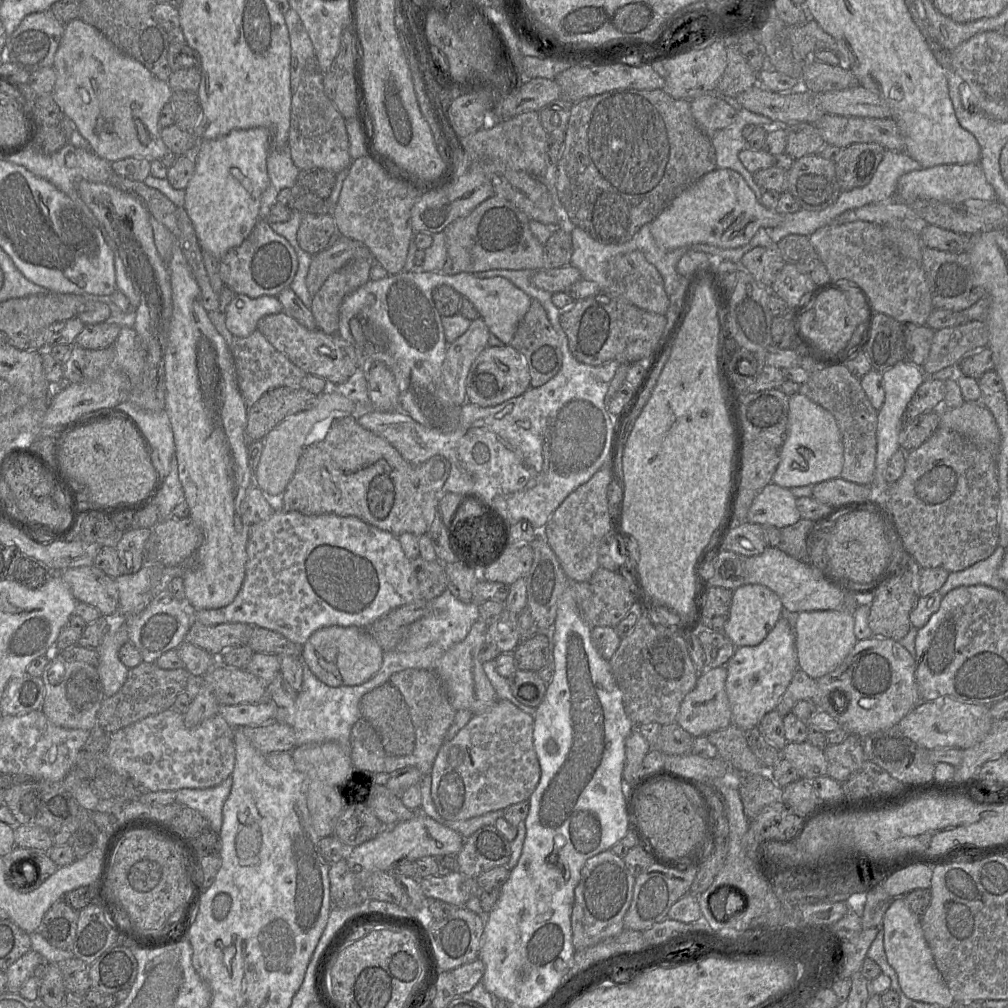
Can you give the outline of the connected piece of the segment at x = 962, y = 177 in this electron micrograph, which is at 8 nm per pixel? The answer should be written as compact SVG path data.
M943 164L911 171L899 178L894 200L910 204L918 198L962 204L966 200L976 199L994 201L996 200L996 194L994 188L988 183L980 164Z

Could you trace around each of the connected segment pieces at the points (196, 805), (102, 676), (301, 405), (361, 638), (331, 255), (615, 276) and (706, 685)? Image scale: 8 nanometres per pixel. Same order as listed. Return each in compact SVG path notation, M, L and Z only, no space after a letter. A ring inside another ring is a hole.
M228 776L219 785L210 788L182 788L176 790L176 802L197 810L208 822L209 828L219 834L222 826L222 810L232 786Z
M116 620L95 648L99 657L97 671L104 697L117 693L127 679L129 668L119 658L120 648L127 642L127 625L124 620Z
M286 386L273 388L264 393L261 398L248 409L247 424L245 428L247 446L250 442L262 440L284 419L310 409L317 402L317 398L318 396L305 389Z
M324 627L314 632L303 646L301 657L313 674L331 687L356 686L368 681L380 669L384 651L365 628Z
M337 236L327 249L312 257L305 280L309 293L314 297L327 278L352 258L374 259L363 243Z
M638 250L612 257L607 267L607 291L631 302L640 309L665 314L670 305L664 281L657 268Z
M725 666L711 668L698 673L695 688L681 702L676 723L693 738L706 736L710 732L725 729L731 725L731 708L725 689L727 670Z

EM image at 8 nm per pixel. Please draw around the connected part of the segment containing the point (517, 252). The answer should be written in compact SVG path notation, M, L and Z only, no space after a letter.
M490 197L469 214L450 224L443 232L446 237L447 260L441 273L445 275L495 269L545 269L544 245L532 233L530 219L502 197Z

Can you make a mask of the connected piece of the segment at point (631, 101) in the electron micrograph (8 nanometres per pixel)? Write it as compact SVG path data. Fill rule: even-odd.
M616 89L587 97L571 106L571 113L565 132L562 155L556 166L555 185L558 198L564 207L570 226L577 226L592 238L603 244L621 244L630 240L645 224L650 224L671 202L703 175L717 168L715 149L710 138L700 129L693 118L690 101L676 99L663 89Z

